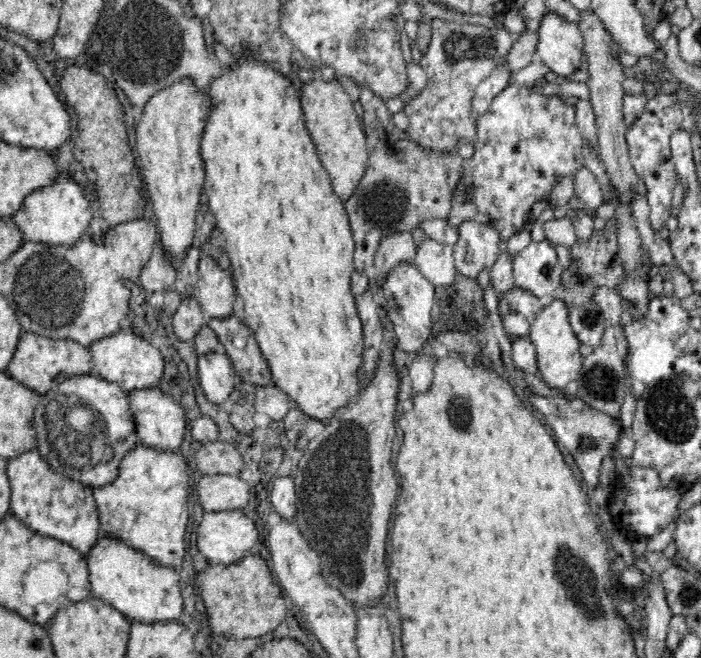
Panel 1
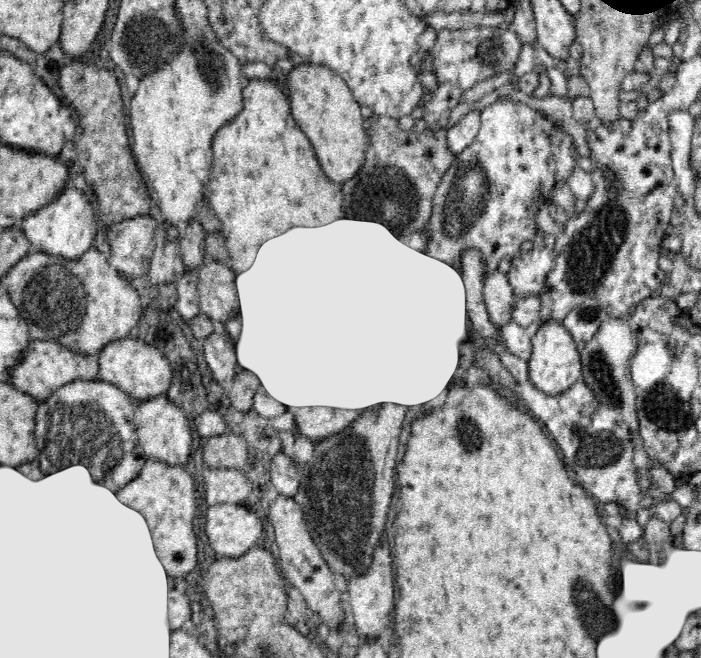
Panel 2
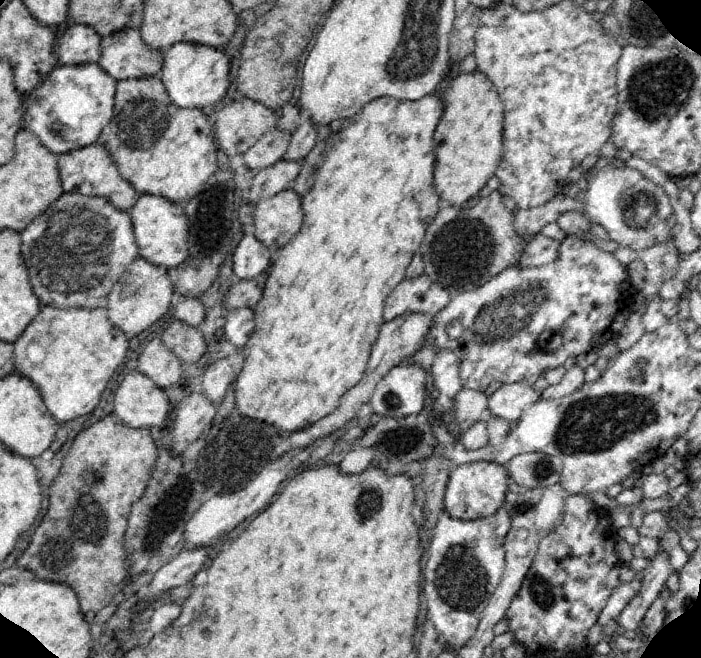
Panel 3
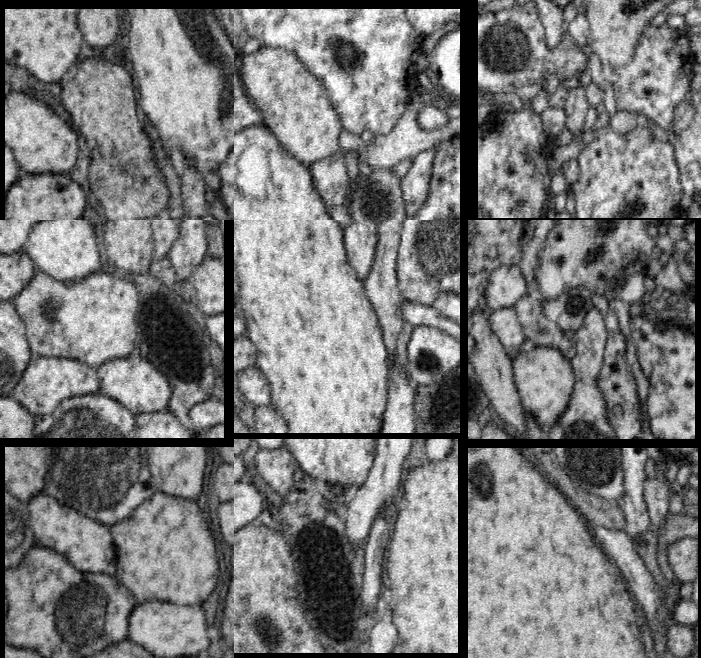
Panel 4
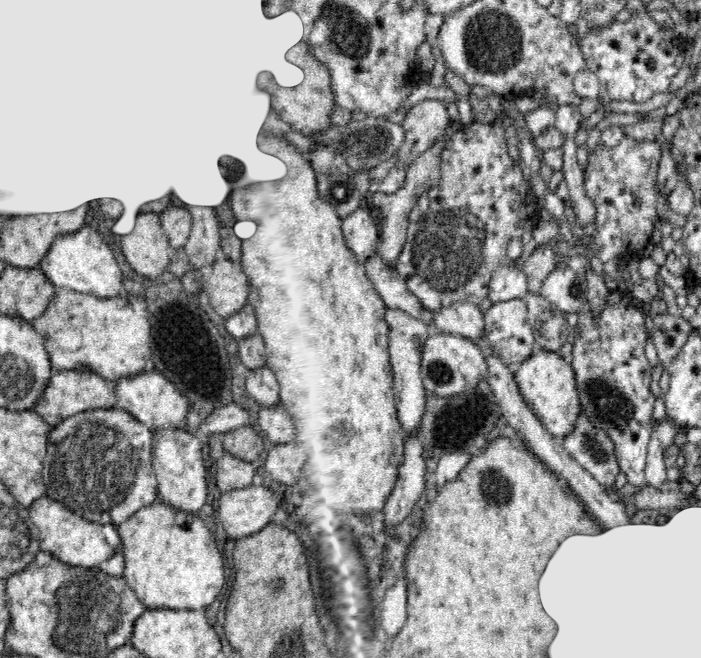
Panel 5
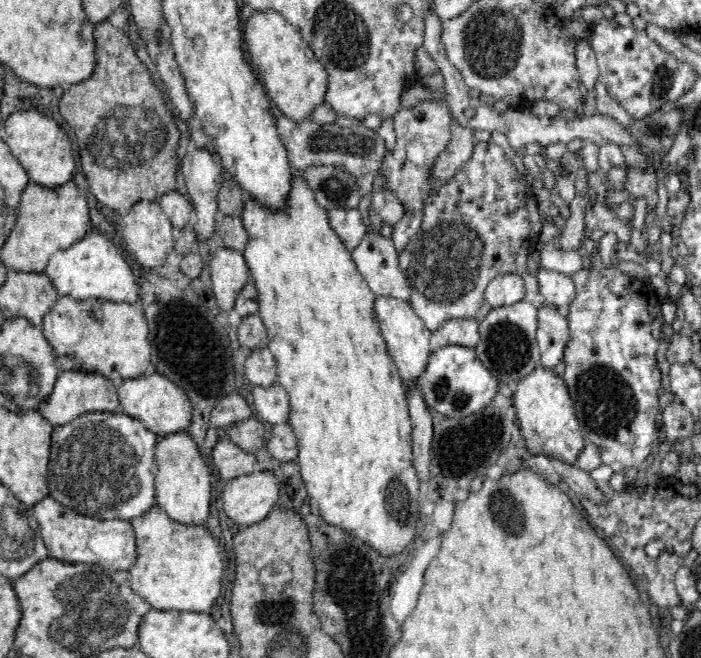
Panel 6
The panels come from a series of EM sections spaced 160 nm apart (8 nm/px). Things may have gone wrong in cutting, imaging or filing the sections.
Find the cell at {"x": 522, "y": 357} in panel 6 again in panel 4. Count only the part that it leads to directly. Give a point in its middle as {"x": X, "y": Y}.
{"x": 504, "y": 323}

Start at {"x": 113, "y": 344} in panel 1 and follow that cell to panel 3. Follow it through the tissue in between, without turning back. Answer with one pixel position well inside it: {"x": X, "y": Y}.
{"x": 160, "y": 229}

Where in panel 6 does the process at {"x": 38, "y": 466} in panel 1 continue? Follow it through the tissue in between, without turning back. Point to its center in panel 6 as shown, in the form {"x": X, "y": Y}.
{"x": 71, "y": 538}

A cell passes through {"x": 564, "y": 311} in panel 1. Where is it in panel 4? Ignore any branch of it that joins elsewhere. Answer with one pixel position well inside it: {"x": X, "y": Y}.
{"x": 545, "y": 380}

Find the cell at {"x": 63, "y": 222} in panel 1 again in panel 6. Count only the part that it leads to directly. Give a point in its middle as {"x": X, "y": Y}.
{"x": 93, "y": 269}

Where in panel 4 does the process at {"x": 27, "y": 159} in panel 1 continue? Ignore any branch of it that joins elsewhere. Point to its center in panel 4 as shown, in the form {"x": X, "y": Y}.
{"x": 37, "y": 205}

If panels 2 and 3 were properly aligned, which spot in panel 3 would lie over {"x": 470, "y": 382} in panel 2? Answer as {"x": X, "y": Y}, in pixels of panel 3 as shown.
{"x": 407, "y": 447}

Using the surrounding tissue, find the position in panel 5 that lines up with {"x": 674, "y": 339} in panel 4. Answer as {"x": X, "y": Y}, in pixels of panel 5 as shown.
{"x": 680, "y": 333}

